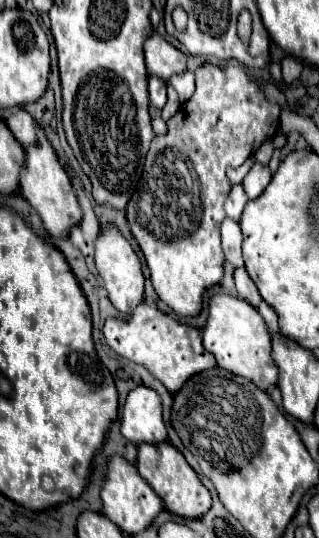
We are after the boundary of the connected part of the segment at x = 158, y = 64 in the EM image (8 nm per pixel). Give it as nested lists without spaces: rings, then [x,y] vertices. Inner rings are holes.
[[[154,33],[144,43],[144,56],[148,75],[156,75],[164,81],[176,73],[186,71],[186,55],[158,33]]]

